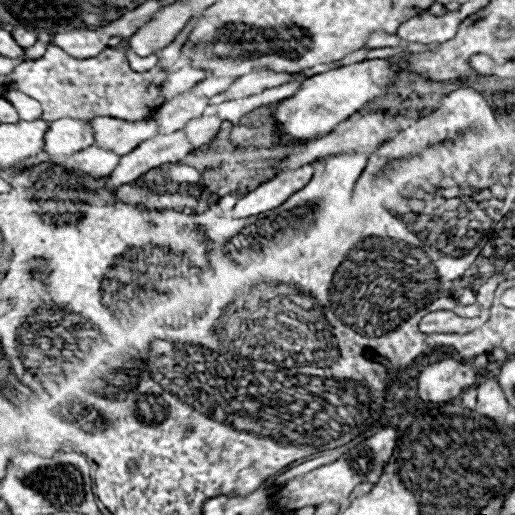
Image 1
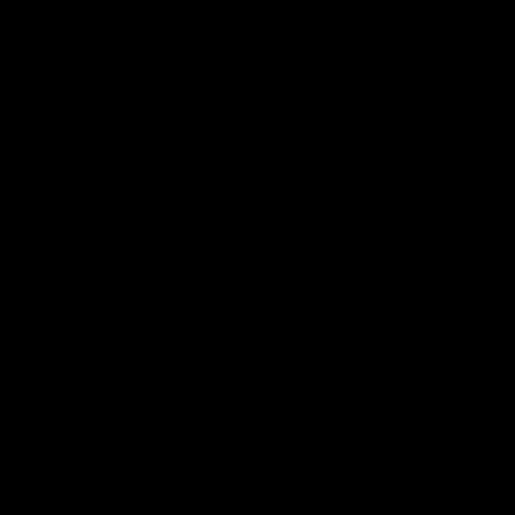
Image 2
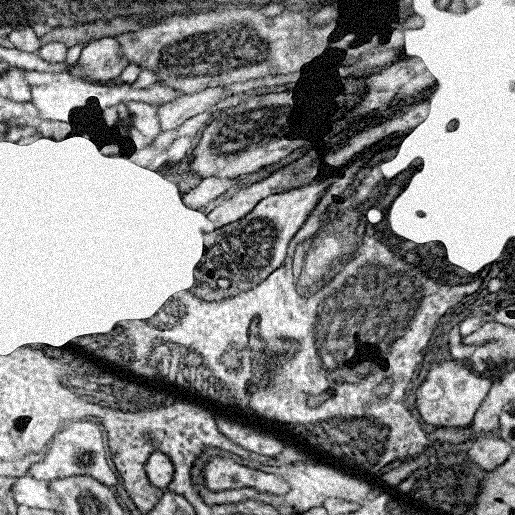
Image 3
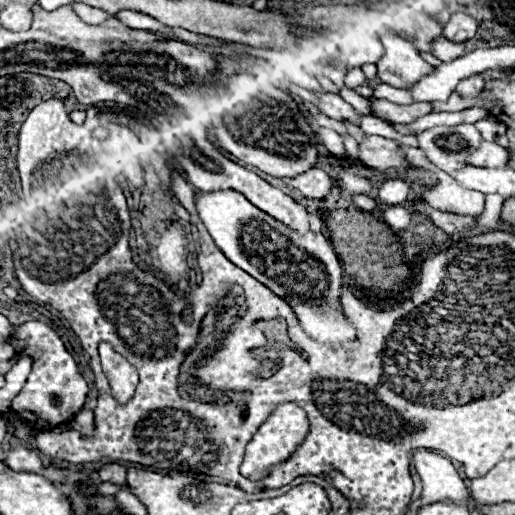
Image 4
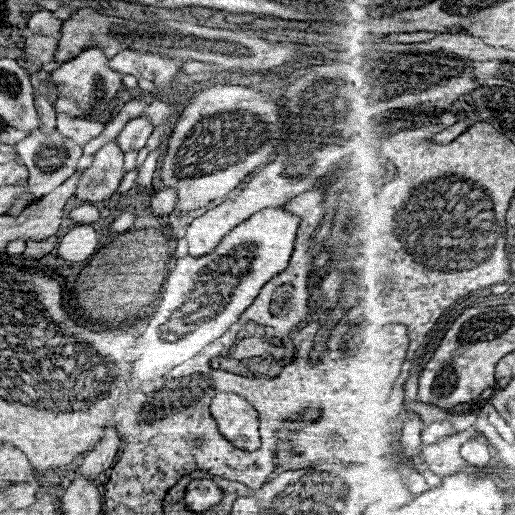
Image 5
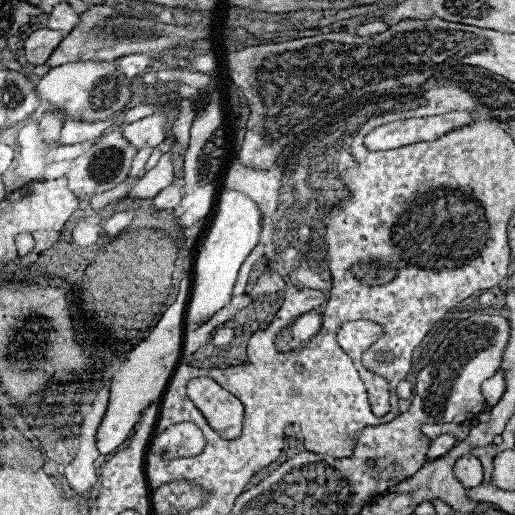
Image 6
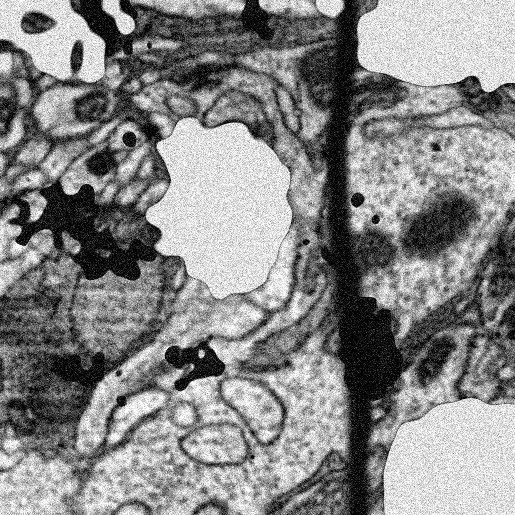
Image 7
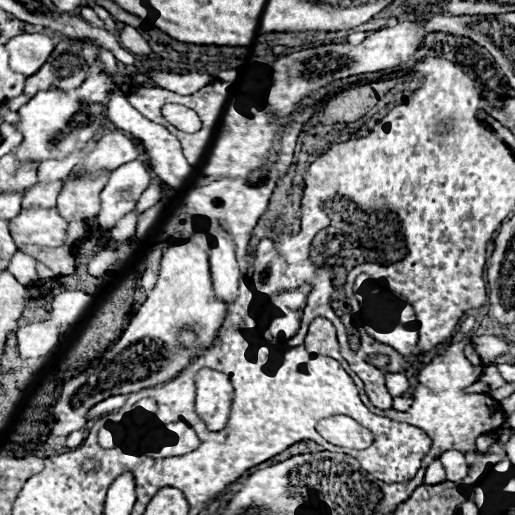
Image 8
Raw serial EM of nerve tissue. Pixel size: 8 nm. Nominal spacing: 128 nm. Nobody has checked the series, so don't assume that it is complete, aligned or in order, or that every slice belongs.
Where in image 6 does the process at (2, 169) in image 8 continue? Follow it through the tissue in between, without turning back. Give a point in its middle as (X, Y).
(51, 126)

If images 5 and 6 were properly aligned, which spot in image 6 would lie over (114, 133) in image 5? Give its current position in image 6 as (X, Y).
(131, 122)

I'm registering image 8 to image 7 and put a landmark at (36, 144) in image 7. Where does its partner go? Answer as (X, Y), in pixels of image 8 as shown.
(35, 145)

